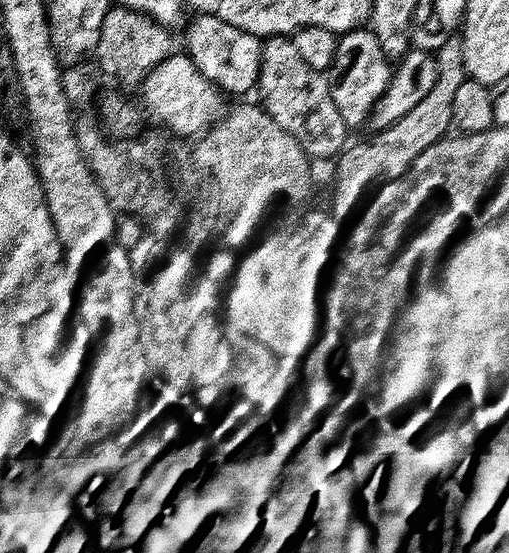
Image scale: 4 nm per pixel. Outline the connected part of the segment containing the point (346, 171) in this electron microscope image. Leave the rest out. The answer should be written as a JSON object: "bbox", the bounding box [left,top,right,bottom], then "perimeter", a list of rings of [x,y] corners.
{"bbox":[329,36,468,219],"perimeter":[[[461,36],[450,37],[434,53],[436,63],[436,81],[432,83],[432,91],[408,111],[396,123],[392,123],[386,129],[377,130],[371,141],[358,141],[347,144],[336,157],[338,166],[334,169],[334,190],[330,193],[329,212],[339,219],[353,218],[359,212],[364,198],[383,181],[391,181],[404,171],[420,155],[420,151],[428,151],[432,143],[436,143],[441,137],[451,132],[454,120],[452,119],[453,96],[460,87],[460,83],[468,80],[464,67],[464,51],[462,50]]]}

